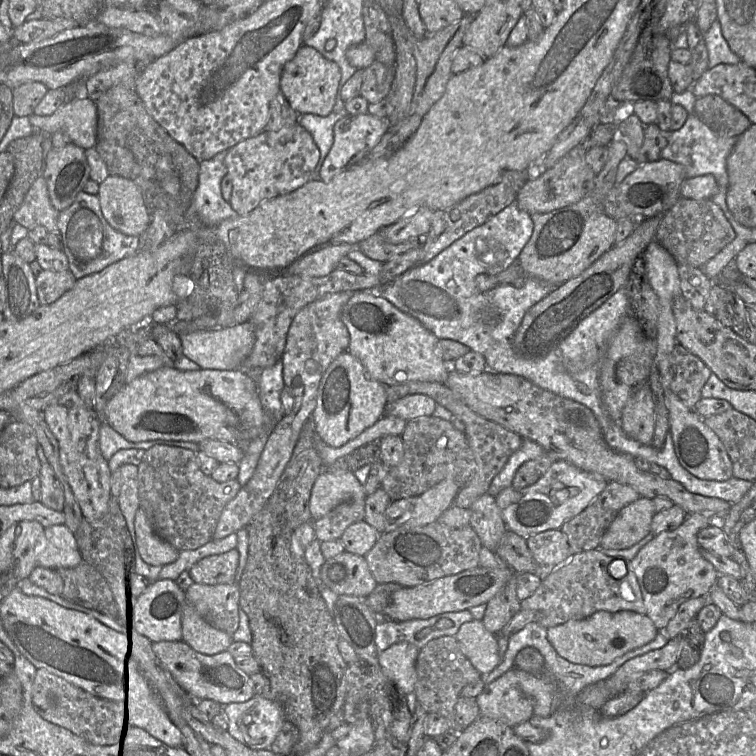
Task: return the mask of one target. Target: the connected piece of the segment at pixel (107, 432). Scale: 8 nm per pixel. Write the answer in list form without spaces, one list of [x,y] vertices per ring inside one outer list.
[[[102,423],[99,430],[99,449],[103,457],[109,462],[112,456],[121,449],[149,449],[155,445],[166,445],[172,447],[182,447],[195,452],[199,451],[199,443],[180,440],[147,440],[132,442],[114,430],[108,423]]]

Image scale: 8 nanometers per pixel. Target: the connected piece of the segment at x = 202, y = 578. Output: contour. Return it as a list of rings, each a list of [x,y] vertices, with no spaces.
[[[232,549],[222,554],[207,556],[190,569],[194,583],[222,585],[235,582],[239,562],[239,552]]]

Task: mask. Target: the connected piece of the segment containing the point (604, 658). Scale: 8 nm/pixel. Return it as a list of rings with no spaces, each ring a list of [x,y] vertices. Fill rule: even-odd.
[[[622,610],[597,611],[581,620],[570,620],[547,629],[547,640],[554,650],[571,663],[587,666],[604,666],[627,652],[651,642],[659,629],[645,614]]]

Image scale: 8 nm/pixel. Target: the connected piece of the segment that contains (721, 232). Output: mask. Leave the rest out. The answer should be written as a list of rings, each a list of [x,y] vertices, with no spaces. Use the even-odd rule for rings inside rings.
[[[681,197],[662,215],[655,241],[667,249],[679,265],[703,268],[726,245],[737,237],[722,209],[711,199],[694,200]]]

